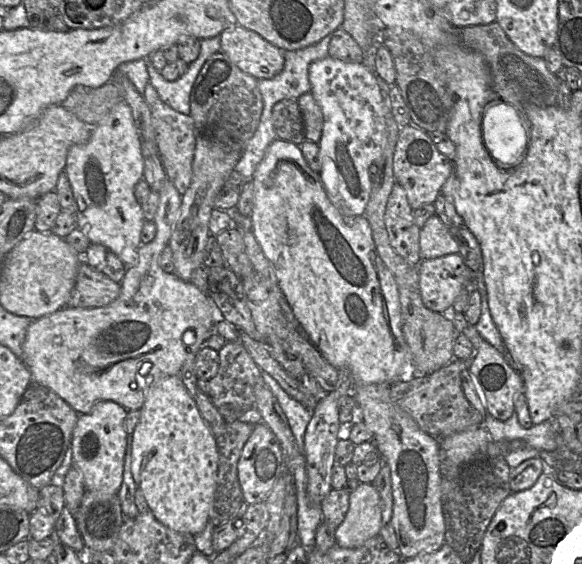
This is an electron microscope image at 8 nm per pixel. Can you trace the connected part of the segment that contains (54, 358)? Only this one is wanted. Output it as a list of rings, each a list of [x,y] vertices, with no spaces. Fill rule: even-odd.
[[[168,178],[158,193],[159,204],[153,220],[156,235],[151,242],[141,244],[138,248],[138,263],[134,267],[127,267],[119,297],[105,307],[63,307],[33,320],[27,330],[22,361],[29,369],[32,380],[52,390],[78,414],[89,413],[97,402],[103,400],[113,401],[127,411],[140,410],[149,388],[142,382],[142,378],[146,379],[147,375],[139,373],[142,364],[152,364],[150,374],[153,374],[154,382],[179,375],[184,362],[194,359],[213,334],[214,305],[208,296],[191,282],[183,281],[173,273],[166,273],[159,266],[159,256],[168,245],[181,208],[182,195]],[[187,330],[195,332],[196,340],[191,346],[186,346],[183,342],[183,335]]]

